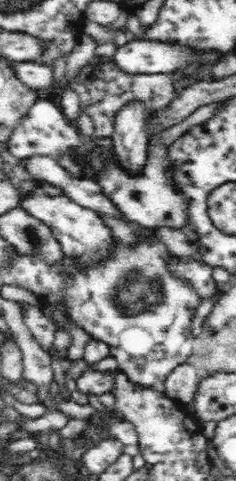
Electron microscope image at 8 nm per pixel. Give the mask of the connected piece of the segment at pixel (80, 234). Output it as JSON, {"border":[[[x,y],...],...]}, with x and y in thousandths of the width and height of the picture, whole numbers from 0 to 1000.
{"border":[[[169,393],[153,399],[114,399],[97,412],[85,410],[81,430],[220,482],[233,499],[258,509],[267,528],[343,530],[364,545],[403,545],[403,538],[466,528],[479,499],[470,476],[403,439],[339,428],[288,407],[199,407]]]}

